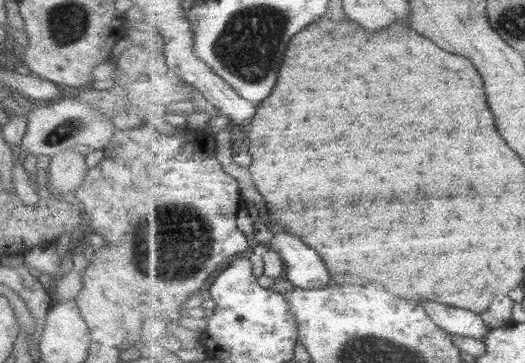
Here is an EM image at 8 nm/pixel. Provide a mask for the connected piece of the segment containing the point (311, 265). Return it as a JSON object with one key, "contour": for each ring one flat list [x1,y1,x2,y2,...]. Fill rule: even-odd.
{"contour":[[268,216,268,227,273,232,273,238,267,243,269,248,279,252,285,261,284,278,293,286,302,289,315,289,331,282,331,274,323,258,309,248,301,238,283,232,279,226,273,224]]}

